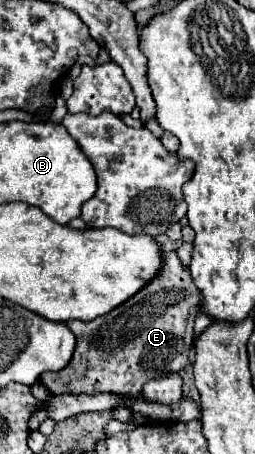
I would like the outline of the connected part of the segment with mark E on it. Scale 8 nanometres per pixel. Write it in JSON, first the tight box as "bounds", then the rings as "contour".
{"bounds":[40,251,200,395],"contour":[[[174,251],[164,253],[164,269],[152,283],[148,283],[148,287],[140,291],[140,295],[134,295],[126,301],[126,305],[116,307],[108,315],[90,323],[66,323],[76,335],[76,351],[72,361],[58,373],[42,375],[40,381],[52,395],[78,395],[94,391],[140,395],[146,381],[180,371],[188,363],[198,303],[200,295],[190,279],[190,271],[184,269]]]}

